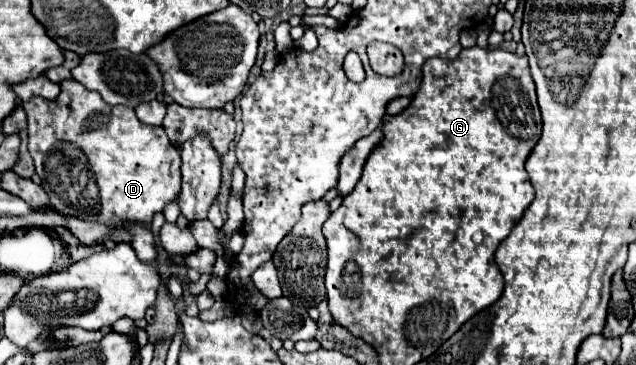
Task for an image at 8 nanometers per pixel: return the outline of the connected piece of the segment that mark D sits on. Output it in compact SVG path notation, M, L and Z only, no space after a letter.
M73 78L61 82L61 94L55 100L35 96L21 106L27 112L29 154L35 160L35 172L41 178L41 186L53 196L51 204L59 206L59 212L107 224L119 224L123 220L151 222L155 212L161 212L167 202L177 198L181 190L179 148L171 144L161 126L155 128L139 122L133 108L107 104L103 102L101 94L87 90Z

